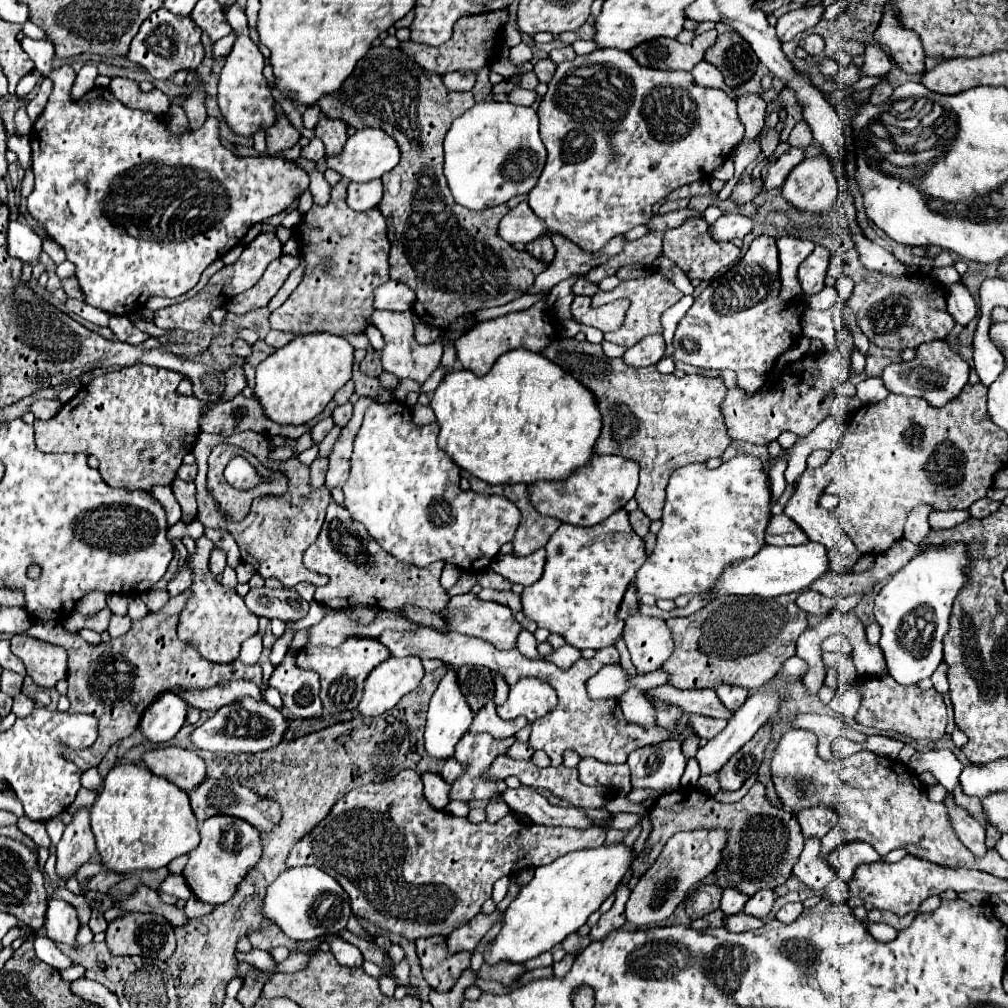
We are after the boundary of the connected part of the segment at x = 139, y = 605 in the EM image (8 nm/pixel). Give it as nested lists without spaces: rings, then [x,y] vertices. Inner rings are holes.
[[[129,595],[127,601],[129,601],[129,605],[127,605],[127,615],[129,615],[131,619],[141,619],[141,617],[145,617],[145,615],[149,613],[149,609],[147,609],[145,603],[139,599],[139,595]]]

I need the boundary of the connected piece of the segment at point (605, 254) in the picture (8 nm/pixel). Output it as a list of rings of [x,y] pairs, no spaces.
[[[557,233],[551,235],[551,241],[557,249],[555,261],[535,279],[535,287],[529,293],[549,291],[559,281],[569,279],[571,275],[587,275],[591,271],[591,267],[603,265],[609,257],[617,255],[619,249],[625,247],[625,239],[621,235],[611,239],[603,249],[599,249],[595,253],[583,251],[579,245],[575,245],[573,241],[569,241],[567,237],[557,235]]]

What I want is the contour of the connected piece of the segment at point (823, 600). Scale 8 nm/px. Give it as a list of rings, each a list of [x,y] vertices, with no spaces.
[[[805,591],[805,593],[799,595],[797,605],[799,605],[805,613],[825,615],[825,613],[833,611],[833,607],[835,607],[835,599],[831,599],[831,597],[823,597],[821,593],[815,593],[815,591]]]

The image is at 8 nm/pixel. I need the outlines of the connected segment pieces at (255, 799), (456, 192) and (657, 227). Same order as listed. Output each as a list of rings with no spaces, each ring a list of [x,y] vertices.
[[[205,779],[201,783],[201,787],[191,791],[189,797],[191,797],[193,813],[199,823],[203,823],[207,817],[213,817],[213,815],[231,815],[231,817],[239,817],[239,819],[251,823],[253,827],[257,827],[263,833],[269,833],[281,821],[281,807],[275,801],[257,795],[255,791],[243,787],[241,783],[231,783],[229,779],[221,779],[221,781],[219,779]]]
[[[485,101],[473,105],[461,117],[457,117],[445,135],[445,177],[455,201],[471,211],[481,211],[485,207],[507,203],[515,195],[529,193],[547,159],[547,151],[539,137],[539,119],[531,107],[521,107],[513,103]]]
[[[677,209],[677,211],[669,211],[665,215],[653,215],[647,223],[649,231],[667,231],[667,229],[675,229],[681,227],[685,221],[689,219],[703,219],[701,211],[695,209]]]

